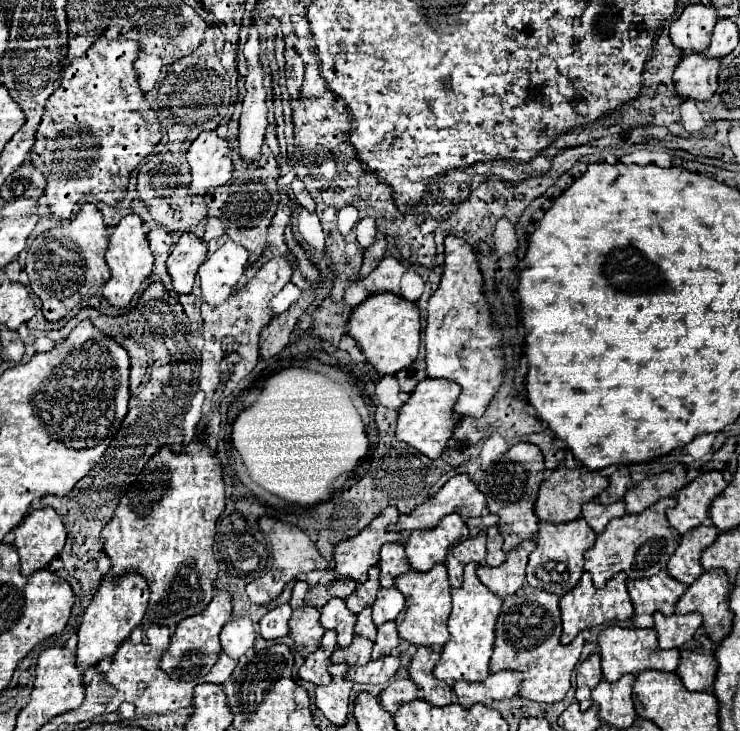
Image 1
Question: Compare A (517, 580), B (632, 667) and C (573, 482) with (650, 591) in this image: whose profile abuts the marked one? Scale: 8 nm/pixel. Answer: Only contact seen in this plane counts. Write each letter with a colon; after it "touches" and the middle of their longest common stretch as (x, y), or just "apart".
A: apart
B: touches (642, 628)
C: apart

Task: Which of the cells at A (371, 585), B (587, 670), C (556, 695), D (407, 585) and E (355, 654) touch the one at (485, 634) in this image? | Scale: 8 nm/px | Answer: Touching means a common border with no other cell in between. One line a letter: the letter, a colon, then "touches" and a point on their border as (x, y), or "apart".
A: apart
B: apart
C: touches (494, 636)
D: touches (448, 619)
E: apart

